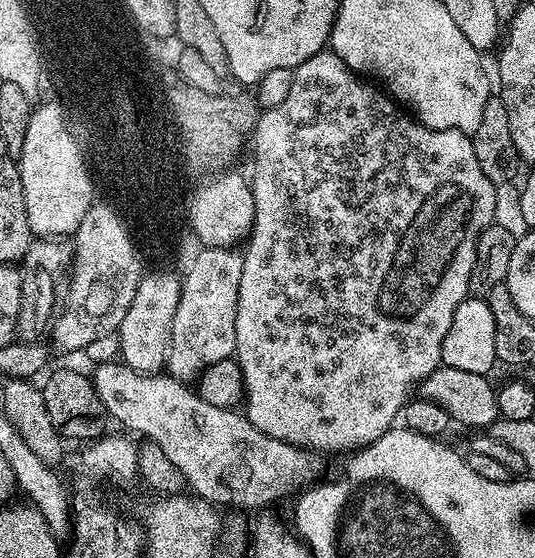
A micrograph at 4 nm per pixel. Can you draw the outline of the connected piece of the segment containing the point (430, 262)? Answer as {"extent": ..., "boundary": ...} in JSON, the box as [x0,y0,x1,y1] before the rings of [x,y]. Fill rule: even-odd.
{"extent":[234,49,496,453],"boundary":[[[330,49],[319,51],[314,57],[302,61],[302,65],[294,68],[294,82],[292,88],[290,88],[290,94],[282,100],[282,105],[269,107],[261,114],[254,132],[254,140],[256,139],[256,176],[251,176],[250,186],[254,197],[254,205],[256,206],[256,216],[252,222],[252,234],[246,240],[248,248],[243,248],[242,251],[244,264],[242,265],[242,285],[238,285],[238,313],[234,321],[234,329],[236,330],[236,354],[234,358],[240,366],[240,372],[244,374],[248,420],[262,433],[266,433],[270,437],[280,439],[283,443],[291,443],[294,447],[311,449],[313,452],[348,451],[347,453],[352,453],[359,448],[367,447],[369,443],[378,441],[378,437],[386,435],[387,431],[399,420],[400,410],[408,404],[409,399],[413,398],[414,392],[424,382],[424,379],[430,377],[430,373],[434,373],[436,367],[441,366],[442,341],[450,330],[450,321],[454,321],[454,309],[458,309],[458,305],[462,305],[462,301],[469,298],[470,295],[468,286],[470,285],[470,273],[474,269],[478,237],[490,226],[494,217],[496,184],[490,181],[490,177],[486,177],[486,173],[482,173],[482,165],[478,165],[478,157],[474,157],[474,145],[469,132],[455,131],[454,129],[435,131],[429,127],[423,127],[421,123],[416,122],[411,114],[401,110],[379,86],[376,86],[376,88],[371,87],[371,85],[376,86],[358,77],[357,72],[350,71],[342,61],[342,57],[338,57]]]}

